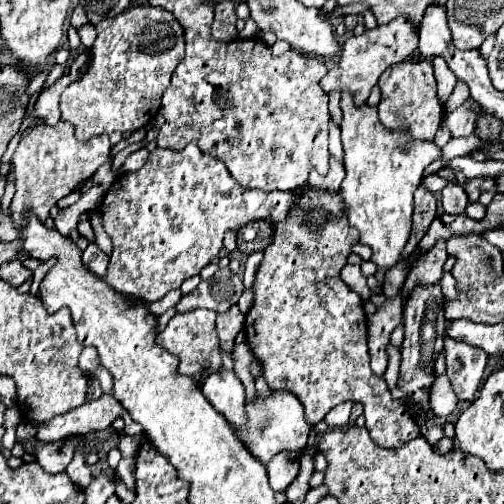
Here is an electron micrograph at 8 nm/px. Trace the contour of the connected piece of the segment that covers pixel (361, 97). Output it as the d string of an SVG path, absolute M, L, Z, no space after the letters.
M405 17L393 19L387 25L377 25L375 29L365 29L363 35L359 35L359 37L351 35L345 41L341 59L321 79L321 89L325 93L349 91L353 95L353 99L355 99L355 105L361 107L367 101L371 89L377 85L377 79L379 79L381 71L385 71L387 67L391 67L391 65L395 65L399 61L409 59L415 49L417 49L417 33L411 29L409 19L405 19Z

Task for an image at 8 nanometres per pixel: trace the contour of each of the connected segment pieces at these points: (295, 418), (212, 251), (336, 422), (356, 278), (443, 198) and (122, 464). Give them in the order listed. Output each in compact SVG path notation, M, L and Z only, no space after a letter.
M277 391L271 399L259 399L253 405L247 405L249 421L247 431L243 431L243 441L249 447L249 451L263 463L267 463L275 453L291 449L301 453L307 445L307 437L311 431L311 425L303 419L303 407L299 407L299 401L293 395L287 395L287 391Z
M195 143L187 145L181 151L173 149L155 149L149 153L149 159L139 171L119 175L113 185L107 189L105 203L101 205L101 221L107 235L113 239L113 253L107 269L107 285L111 285L117 293L141 297L147 303L161 299L167 291L179 289L181 283L193 275L199 275L205 265L211 263L213 257L219 255L223 247L223 237L227 231L239 231L249 221L267 221L277 223L287 217L293 209L295 201L307 189L287 189L287 191L259 191L241 187L223 161L213 159L199 151Z
M351 401L341 403L341 405L333 407L333 409L325 415L325 419L323 419L323 421L325 421L329 427L341 427L341 425L347 425L347 423L349 423L351 407L353 407L353 403L351 403Z
M345 265L341 269L341 279L355 291L359 293L363 299L369 299L371 297L371 289L367 287L367 279L361 275L359 271L359 265Z
M447 183L441 193L439 193L439 201L445 213L465 213L463 207L467 205L467 193L459 183Z
M121 459L119 461L119 465L117 465L117 469L115 469L117 473L119 473L119 477L121 477L121 481L125 483L125 487L129 489L129 491L135 491L135 483L137 483L137 479L135 479L135 459Z

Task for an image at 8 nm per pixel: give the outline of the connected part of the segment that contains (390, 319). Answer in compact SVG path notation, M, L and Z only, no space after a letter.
M397 295L395 299L385 301L373 315L367 317L367 341L371 355L371 371L377 377L385 375L387 369L387 345L393 329L401 323L403 315L403 299Z

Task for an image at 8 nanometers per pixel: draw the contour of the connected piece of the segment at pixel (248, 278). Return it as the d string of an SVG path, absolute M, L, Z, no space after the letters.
M258 251L248 256L245 263L245 271L243 275L243 284L245 291L251 288L252 282L255 279L257 269L263 259L263 252Z

